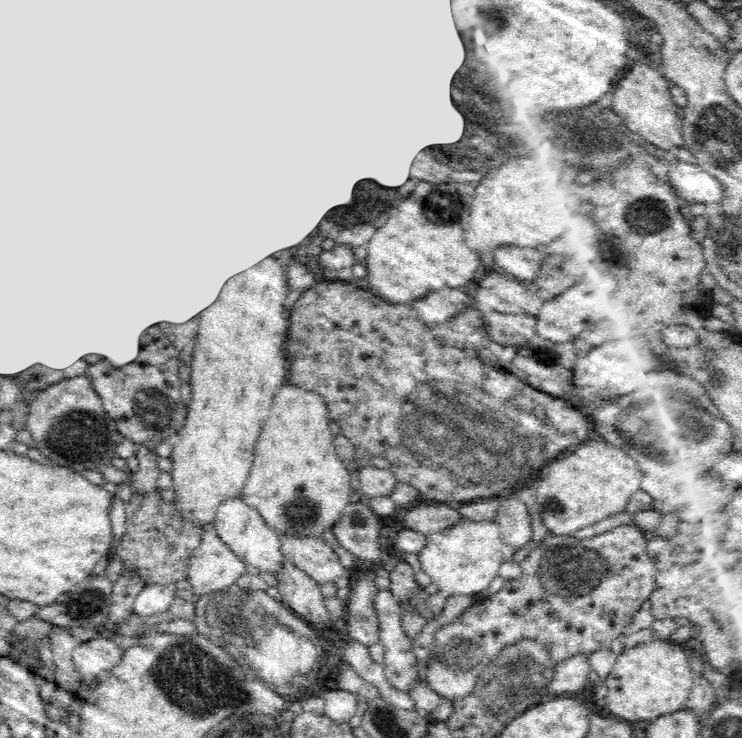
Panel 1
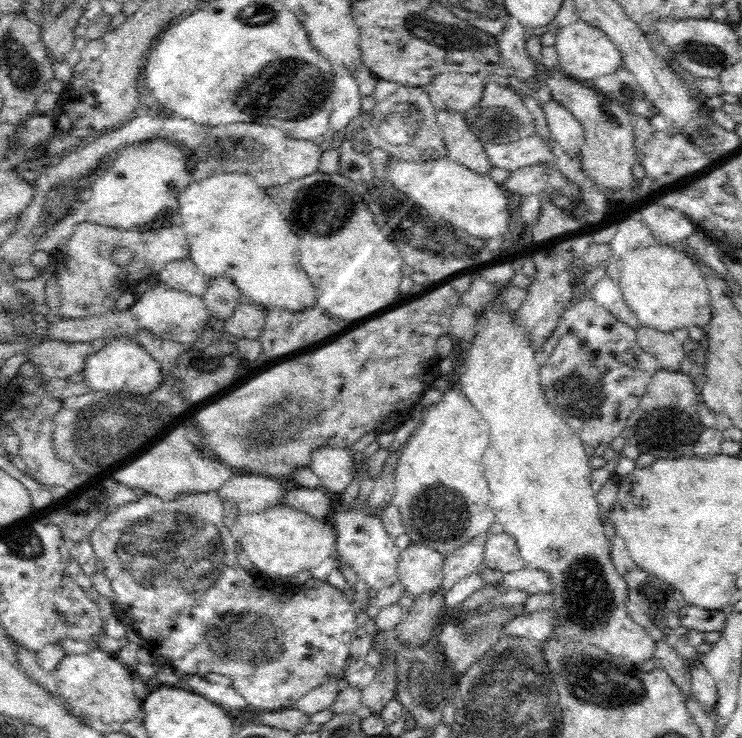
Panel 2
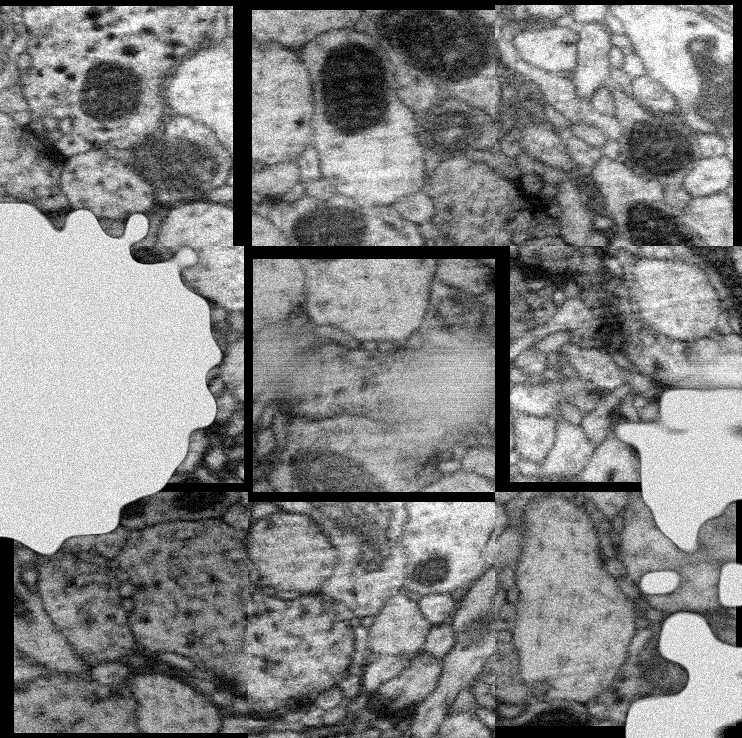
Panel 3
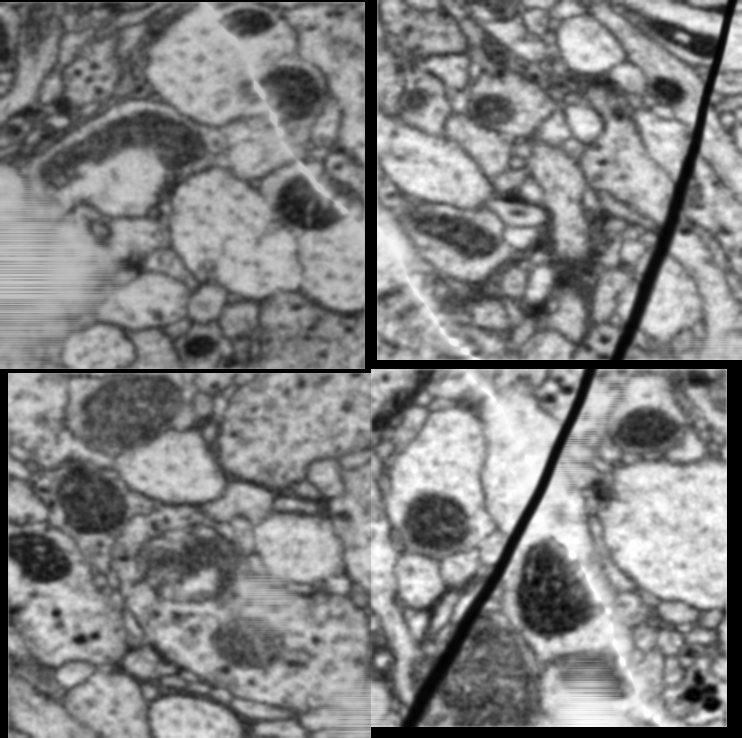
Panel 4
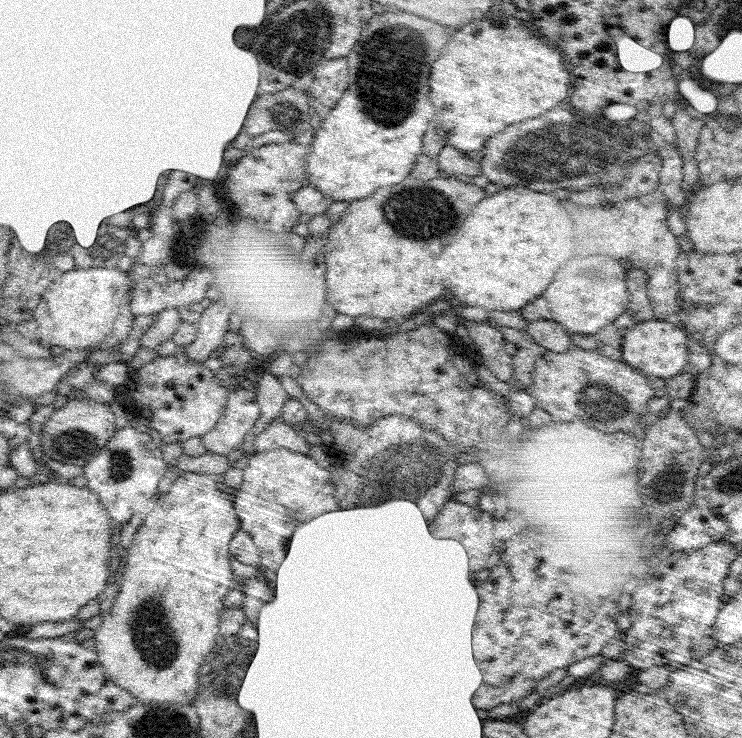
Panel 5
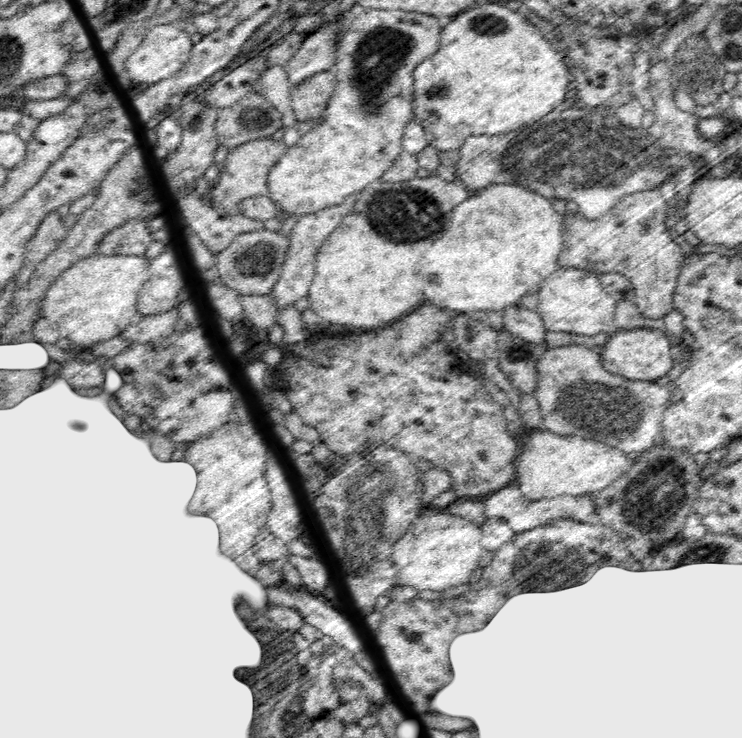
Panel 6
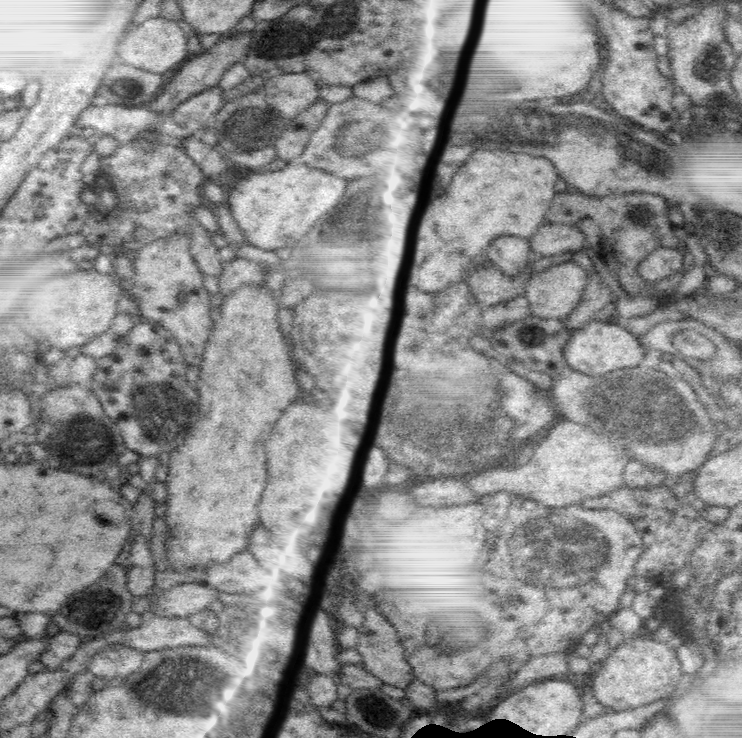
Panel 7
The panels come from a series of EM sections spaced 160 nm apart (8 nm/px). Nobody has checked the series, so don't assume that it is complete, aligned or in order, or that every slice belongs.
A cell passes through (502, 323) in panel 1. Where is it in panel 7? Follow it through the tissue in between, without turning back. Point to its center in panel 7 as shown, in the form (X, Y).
(516, 310)

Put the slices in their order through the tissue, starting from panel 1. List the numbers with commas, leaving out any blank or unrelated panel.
1, 7, 2, 4, 6, 5, 3

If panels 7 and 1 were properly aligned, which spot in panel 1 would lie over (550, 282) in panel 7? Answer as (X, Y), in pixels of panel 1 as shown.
(568, 302)

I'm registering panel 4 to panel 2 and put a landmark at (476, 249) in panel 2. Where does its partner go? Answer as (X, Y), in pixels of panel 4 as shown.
(483, 235)

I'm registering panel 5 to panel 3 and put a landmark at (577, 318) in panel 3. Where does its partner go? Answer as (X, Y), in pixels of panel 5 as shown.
(179, 329)

